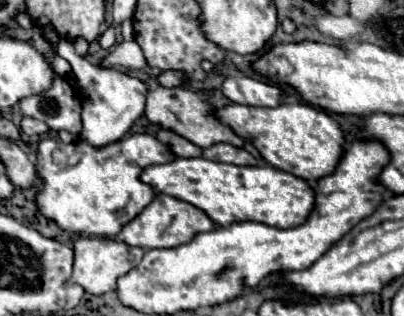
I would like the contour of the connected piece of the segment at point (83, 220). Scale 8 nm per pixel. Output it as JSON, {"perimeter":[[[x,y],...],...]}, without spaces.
{"perimeter":[[[131,134],[127,138],[121,138],[113,144],[107,144],[105,148],[89,148],[83,140],[63,144],[61,140],[45,138],[39,142],[37,150],[37,170],[41,172],[41,192],[37,196],[37,204],[41,214],[45,214],[49,220],[55,220],[63,230],[77,232],[77,234],[89,234],[89,236],[115,236],[121,232],[125,224],[129,224],[133,218],[141,214],[145,206],[153,202],[157,192],[141,182],[141,172],[151,164],[165,164],[177,158],[165,142],[157,140],[149,134]]]}

